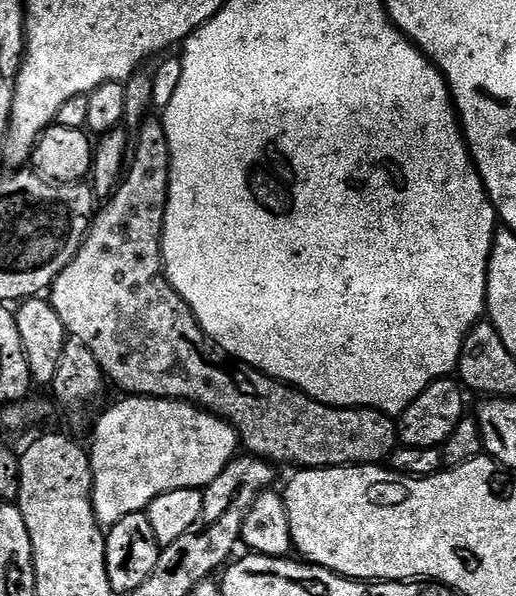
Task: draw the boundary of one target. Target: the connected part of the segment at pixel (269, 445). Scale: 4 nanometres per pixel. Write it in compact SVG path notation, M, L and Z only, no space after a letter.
M154 116L144 118L142 124L137 127L137 134L139 134L139 143L136 146L134 143L133 153L129 158L129 169L126 171L125 177L120 181L119 189L115 191L111 198L102 203L101 209L91 219L91 226L87 229L87 235L77 252L77 256L73 256L73 260L65 268L65 272L61 272L57 276L57 280L52 284L49 291L51 306L57 312L57 316L61 316L61 324L65 324L68 335L81 340L81 344L85 344L85 348L89 348L89 352L93 352L93 356L97 356L97 364L101 364L108 383L116 382L121 389L125 390L123 392L131 396L173 398L177 402L189 402L192 406L198 406L202 409L210 410L213 414L218 414L219 417L227 419L234 426L235 431L239 434L240 443L244 447L248 446L256 454L254 456L256 459L266 460L271 464L276 464L275 462L292 462L295 468L379 464L384 460L390 459L397 449L397 426L388 415L370 408L326 406L323 402L317 402L313 398L308 398L306 394L282 382L276 382L274 378L268 378L260 370L254 370L251 366L244 366L238 360L232 360L199 327L199 321L195 319L195 314L189 308L189 304L185 304L185 300L181 300L179 293L169 284L167 273L163 270L163 221L167 211L167 193L171 187L169 140L165 136L165 128L162 121L158 117L154 118Z

